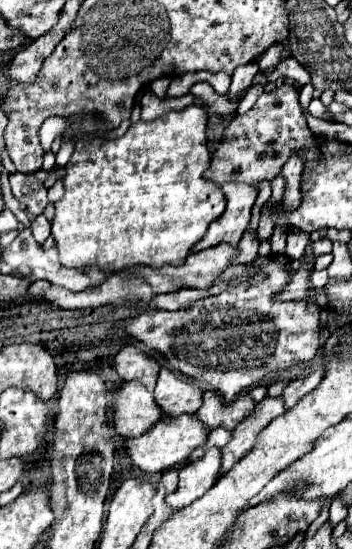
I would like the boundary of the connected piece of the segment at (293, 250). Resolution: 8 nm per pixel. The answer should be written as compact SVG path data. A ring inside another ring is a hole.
M290 229L287 233L285 255L291 260L299 260L309 244L309 233L299 229Z

